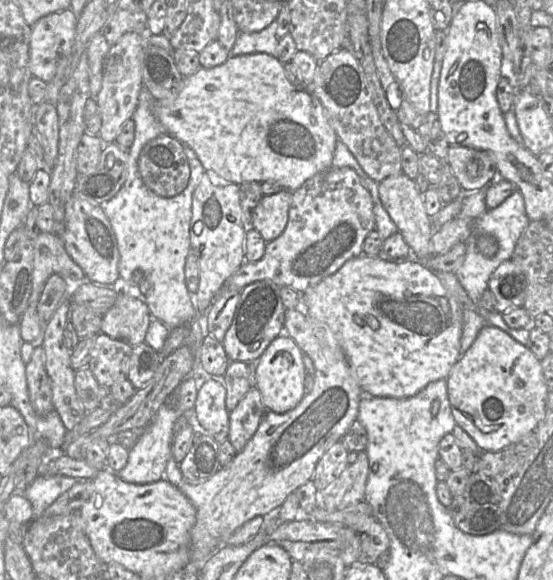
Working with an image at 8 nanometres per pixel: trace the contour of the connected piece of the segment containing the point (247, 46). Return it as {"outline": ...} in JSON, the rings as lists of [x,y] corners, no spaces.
{"outline":[[[277,20],[273,21],[262,31],[255,33],[239,32],[231,56],[252,53],[267,53],[277,58],[278,38],[276,36]]]}

